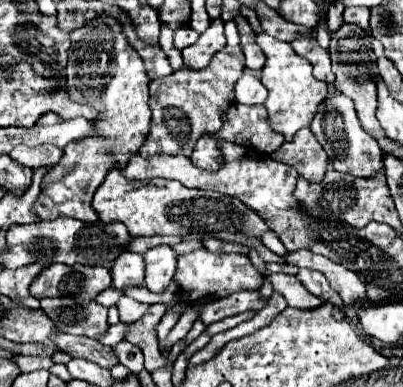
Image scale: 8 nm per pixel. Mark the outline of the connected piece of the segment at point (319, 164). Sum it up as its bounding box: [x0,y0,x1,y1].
[271,128,327,182]

